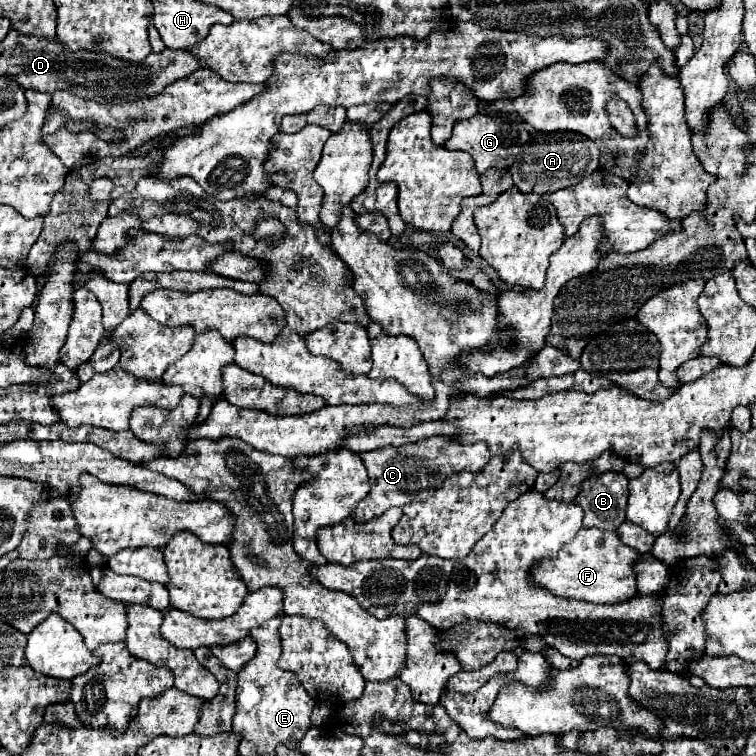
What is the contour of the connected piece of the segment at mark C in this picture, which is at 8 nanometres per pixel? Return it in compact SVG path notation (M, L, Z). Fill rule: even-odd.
M427 438L425 442L413 442L409 446L399 448L381 448L371 452L361 452L361 460L369 472L371 490L369 494L353 508L351 518L355 522L367 522L379 518L391 506L403 508L409 502L421 502L429 498L447 478L459 474L461 470L477 472L489 462L490 452L485 442L475 444L459 444L449 442L447 438Z

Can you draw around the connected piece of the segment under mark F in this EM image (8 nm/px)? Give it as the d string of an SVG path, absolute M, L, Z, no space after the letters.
M581 528L573 542L565 544L553 560L541 560L531 578L535 584L547 588L555 596L587 600L599 604L617 604L637 596L637 550L625 546L617 532L605 532L597 528Z

